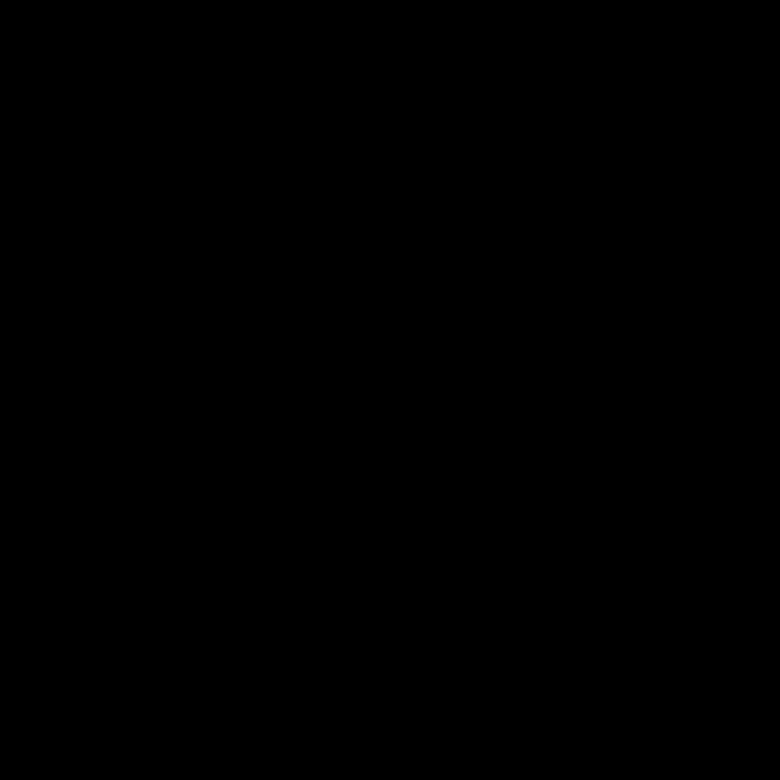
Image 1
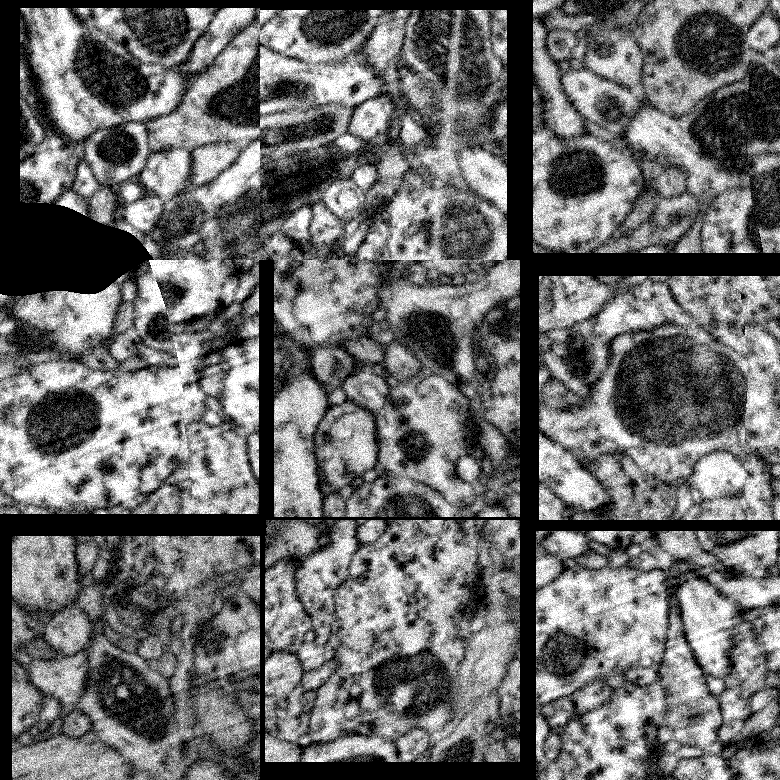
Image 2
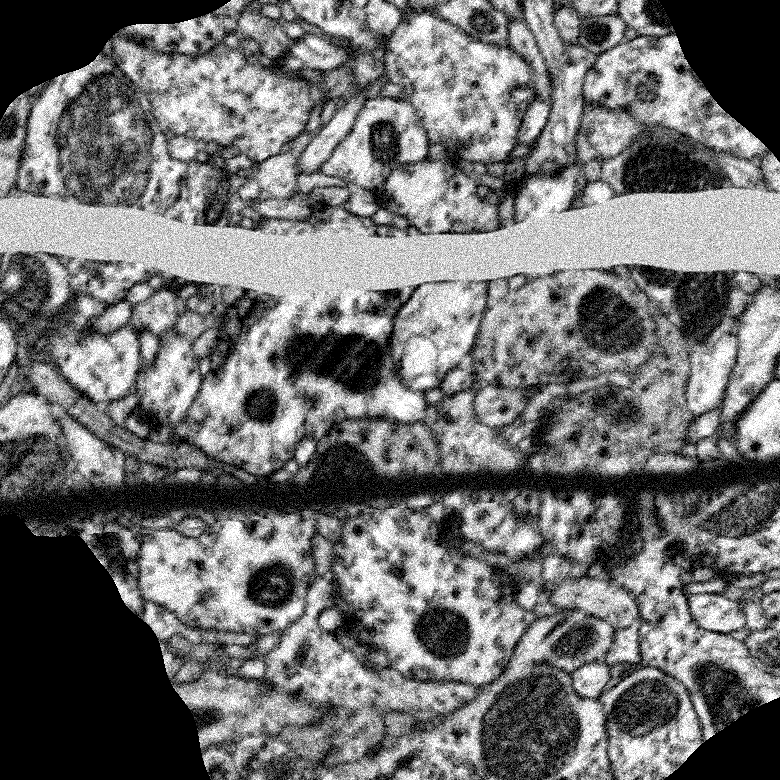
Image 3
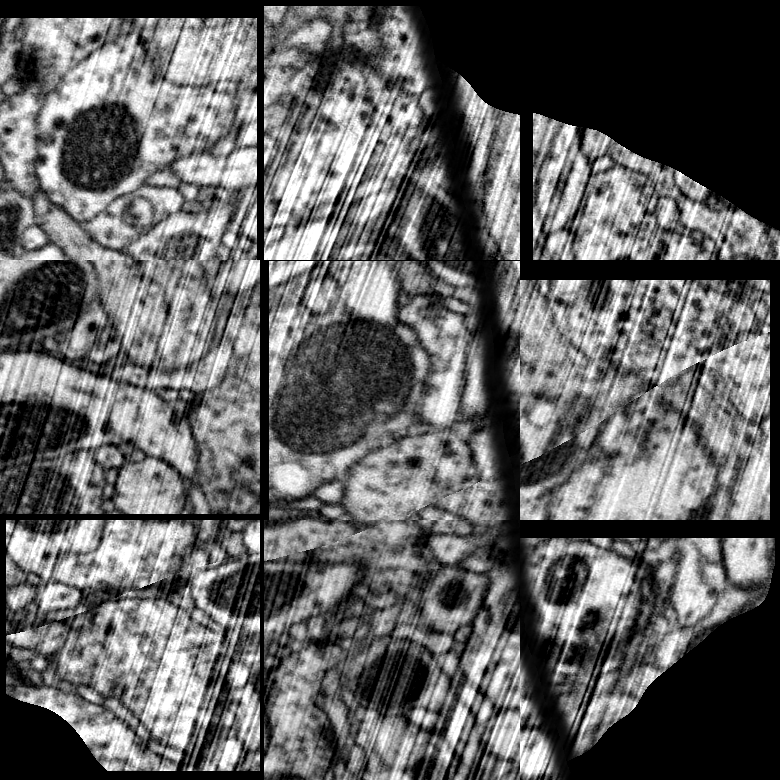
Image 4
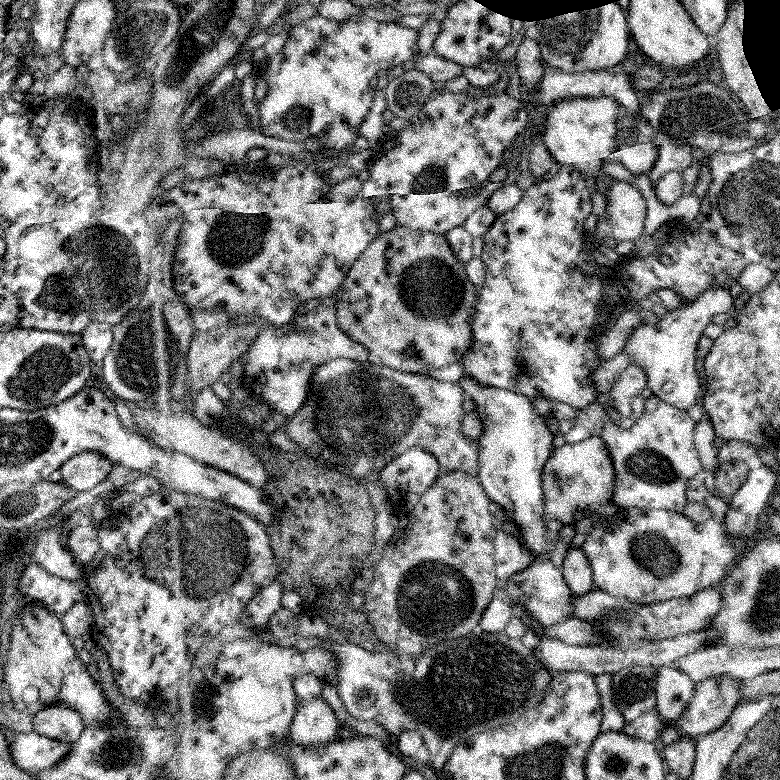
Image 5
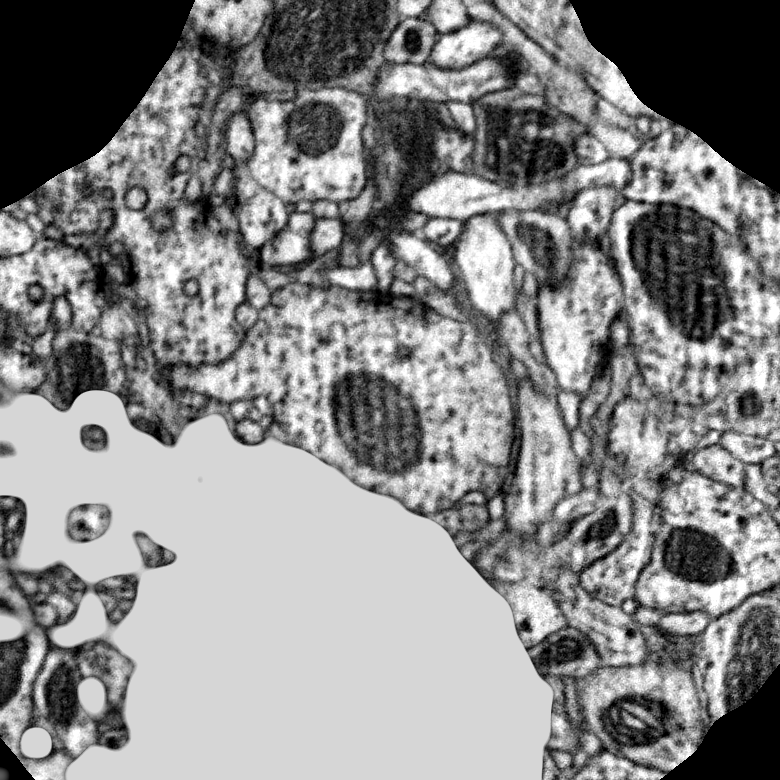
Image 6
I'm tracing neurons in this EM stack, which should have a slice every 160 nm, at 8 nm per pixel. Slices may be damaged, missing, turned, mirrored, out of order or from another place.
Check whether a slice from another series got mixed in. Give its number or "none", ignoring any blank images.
none

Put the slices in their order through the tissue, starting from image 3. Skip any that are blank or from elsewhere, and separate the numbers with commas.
3, 5, 2, 4, 6

